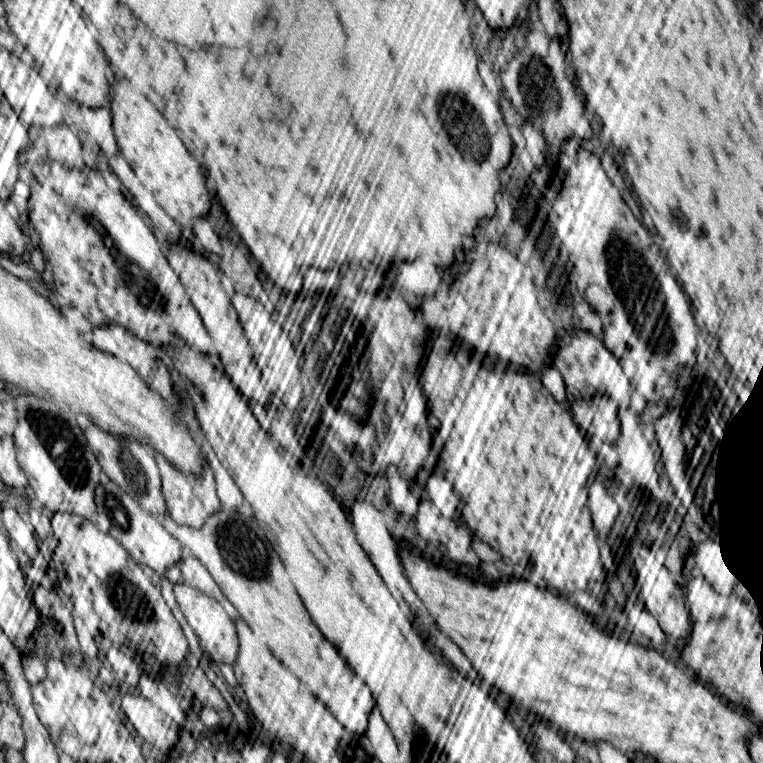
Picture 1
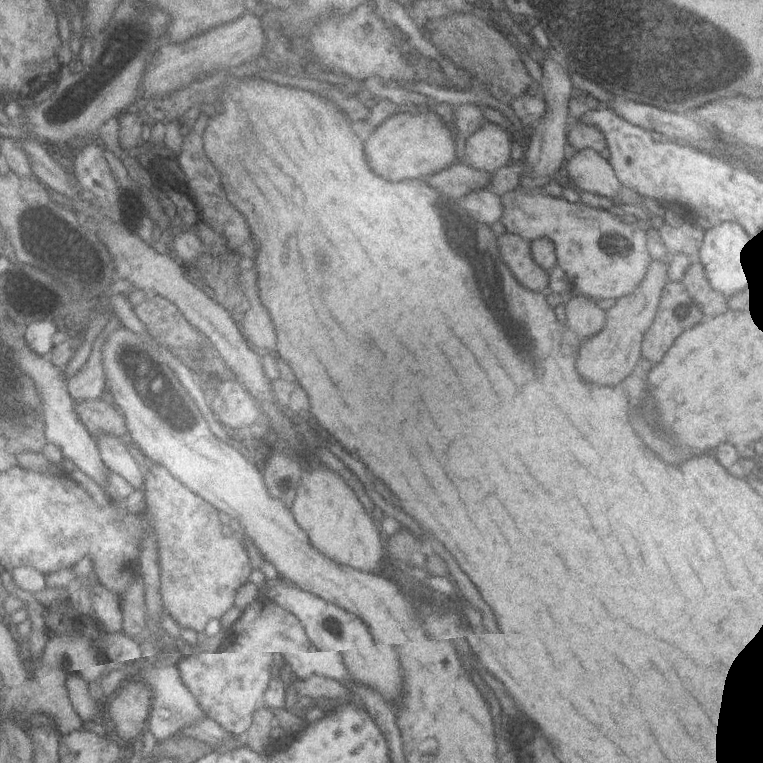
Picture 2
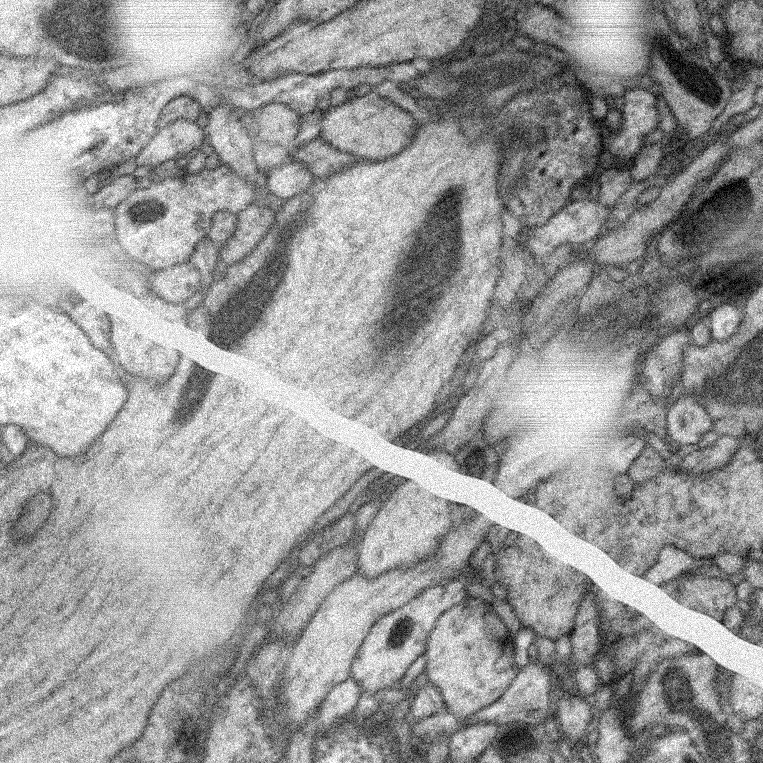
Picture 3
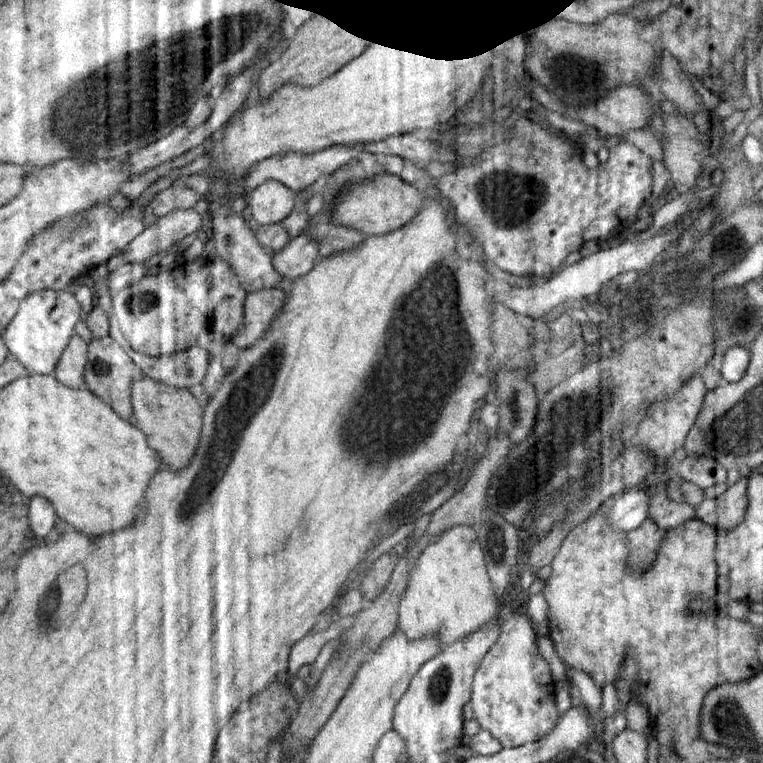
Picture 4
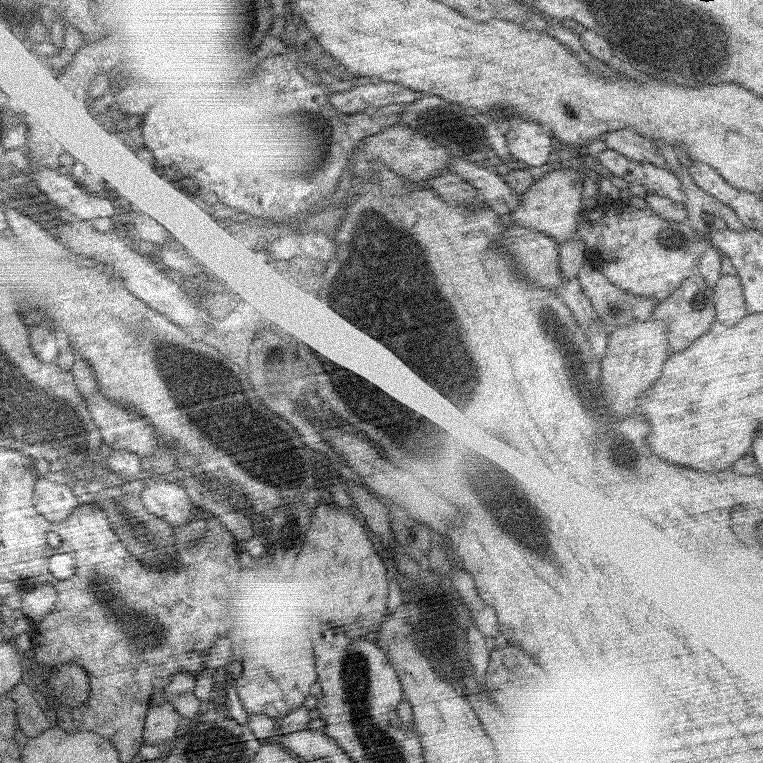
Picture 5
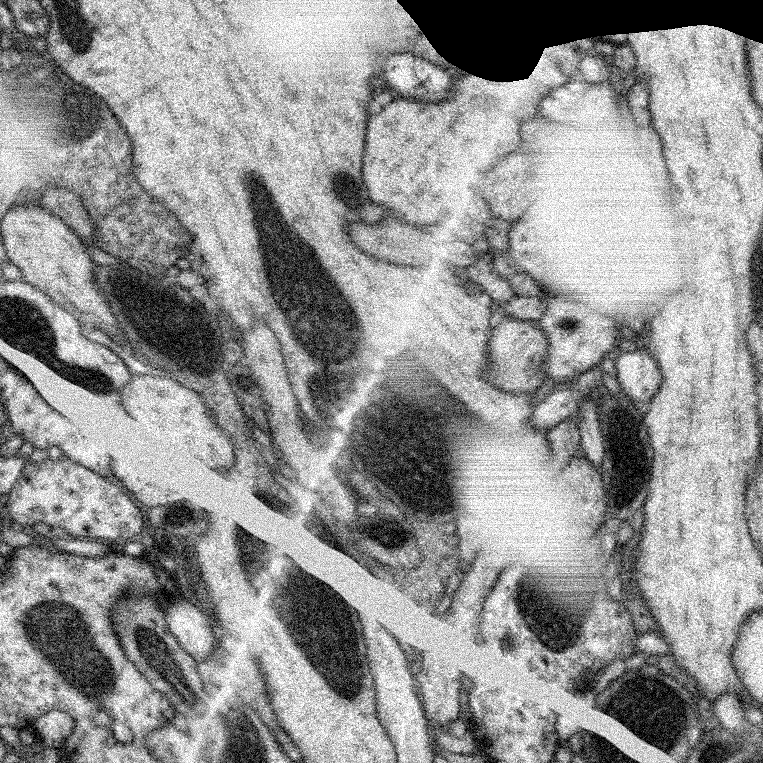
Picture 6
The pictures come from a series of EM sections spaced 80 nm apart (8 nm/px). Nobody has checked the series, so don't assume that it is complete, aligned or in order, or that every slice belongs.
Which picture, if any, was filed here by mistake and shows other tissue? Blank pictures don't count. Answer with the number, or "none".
1

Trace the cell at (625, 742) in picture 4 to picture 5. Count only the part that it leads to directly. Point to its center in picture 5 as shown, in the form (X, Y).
(161, 723)

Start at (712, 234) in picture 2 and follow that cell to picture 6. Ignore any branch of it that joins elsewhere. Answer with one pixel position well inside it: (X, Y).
(579, 105)

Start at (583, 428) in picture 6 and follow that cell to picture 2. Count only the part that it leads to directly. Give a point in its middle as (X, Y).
(484, 207)

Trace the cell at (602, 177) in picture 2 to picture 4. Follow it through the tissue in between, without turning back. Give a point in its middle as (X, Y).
(158, 237)

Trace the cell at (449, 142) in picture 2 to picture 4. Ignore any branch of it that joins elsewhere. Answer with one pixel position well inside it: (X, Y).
(379, 206)

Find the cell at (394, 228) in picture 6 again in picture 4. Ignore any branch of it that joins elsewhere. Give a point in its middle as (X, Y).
(174, 419)

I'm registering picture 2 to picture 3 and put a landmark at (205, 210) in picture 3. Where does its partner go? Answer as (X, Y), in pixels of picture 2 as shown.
(562, 241)

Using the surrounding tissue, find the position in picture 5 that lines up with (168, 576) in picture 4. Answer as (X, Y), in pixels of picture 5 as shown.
(641, 510)

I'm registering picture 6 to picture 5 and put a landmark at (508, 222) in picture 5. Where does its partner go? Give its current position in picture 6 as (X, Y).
(552, 375)

